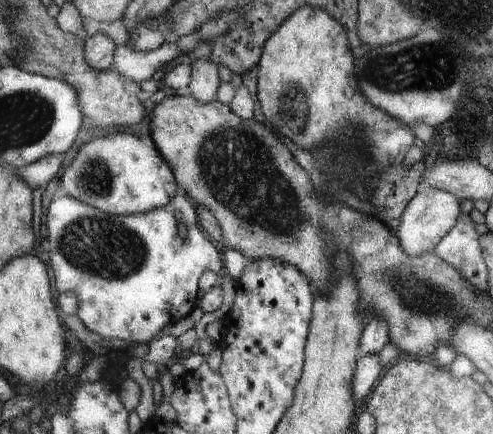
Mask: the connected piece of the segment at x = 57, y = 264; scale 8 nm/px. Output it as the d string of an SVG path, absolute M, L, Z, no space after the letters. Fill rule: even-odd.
M180 192L176 194L171 200L158 209L150 210L146 213L133 213L130 215L110 215L100 210L95 210L95 207L89 206L87 203L81 202L75 197L67 194L58 194L55 202L51 202L49 210L47 210L47 238L49 238L49 244L51 244L51 268L53 268L53 276L55 276L55 288L60 293L73 292L77 296L78 310L77 316L82 320L87 330L96 332L103 338L119 338L119 340L127 340L127 342L145 342L149 344L149 341L153 336L166 324L174 324L180 321L185 316L189 316L193 311L193 308L197 307L197 282L201 278L201 274L205 270L211 270L219 274L219 271L225 271L224 260L221 260L215 244L211 240L207 240L203 236L203 228L201 221L198 218L198 214L195 214L193 204L189 202L189 196ZM175 212L181 212L183 220L185 220L186 228L188 229L187 235L183 238L179 236L177 232L177 218L175 218Z

